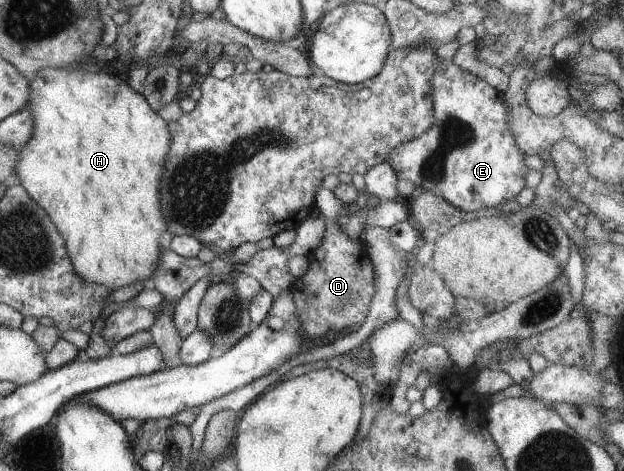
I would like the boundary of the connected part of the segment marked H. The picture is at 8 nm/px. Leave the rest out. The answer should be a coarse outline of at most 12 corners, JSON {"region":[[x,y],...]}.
{"region":[[42,68],[20,185],[74,271],[156,273],[172,134],[114,74]]}

